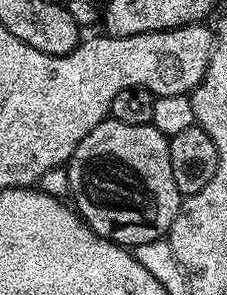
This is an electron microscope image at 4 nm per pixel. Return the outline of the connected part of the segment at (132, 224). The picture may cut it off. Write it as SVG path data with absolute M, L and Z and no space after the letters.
M109 118L94 126L94 130L90 130L90 134L86 134L82 142L78 142L66 165L70 200L80 219L98 235L125 246L167 237L182 199L170 167L168 142L169 137L163 136L152 124L130 126L126 122Z

